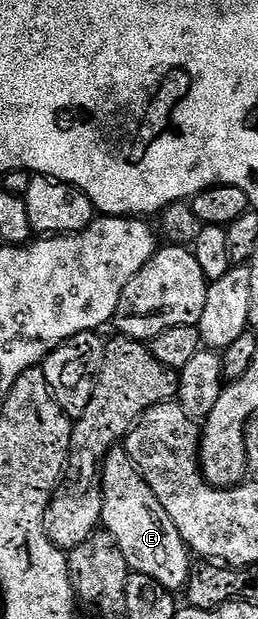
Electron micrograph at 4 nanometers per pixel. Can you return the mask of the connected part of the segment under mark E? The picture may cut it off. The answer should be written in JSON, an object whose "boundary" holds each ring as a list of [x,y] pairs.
{"boundary":[[[118,445],[110,451],[101,464],[101,522],[100,526],[115,537],[123,557],[127,557],[130,572],[146,574],[154,578],[172,593],[179,592],[189,582],[191,552],[181,539],[175,521],[159,505],[159,497],[151,493],[151,485],[141,475],[141,471],[131,461],[124,446]]]}

